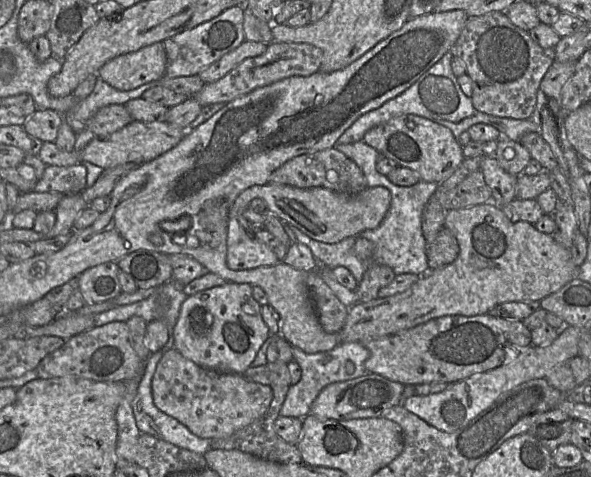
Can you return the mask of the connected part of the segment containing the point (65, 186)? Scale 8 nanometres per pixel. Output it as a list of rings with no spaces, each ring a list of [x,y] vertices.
[[[84,165],[46,166],[33,192],[56,191],[66,195],[81,194],[87,187],[87,169]]]

